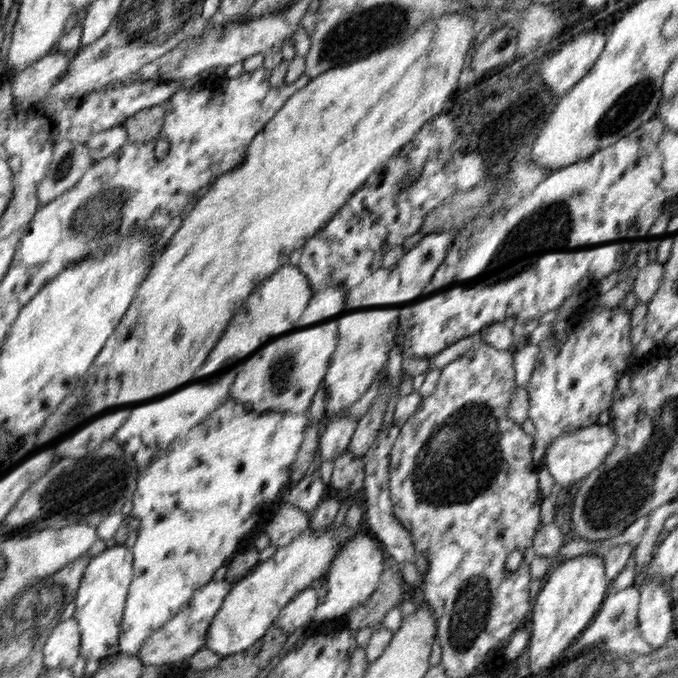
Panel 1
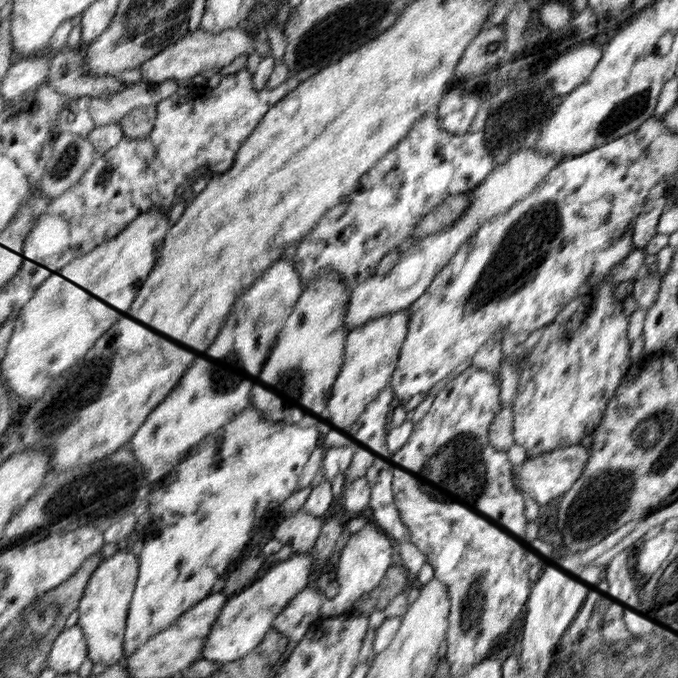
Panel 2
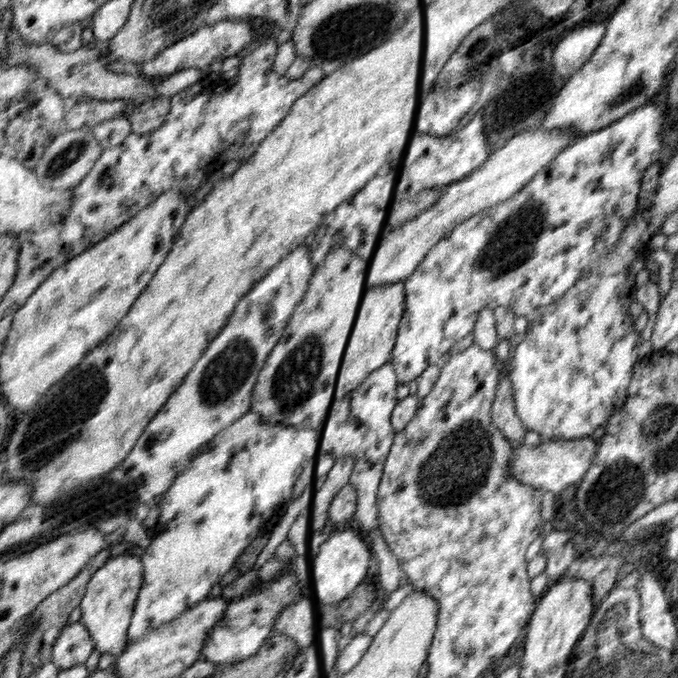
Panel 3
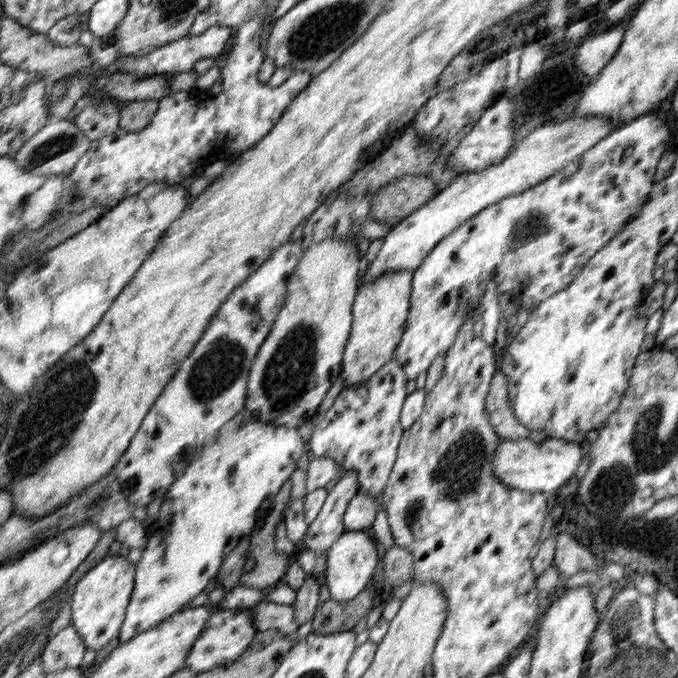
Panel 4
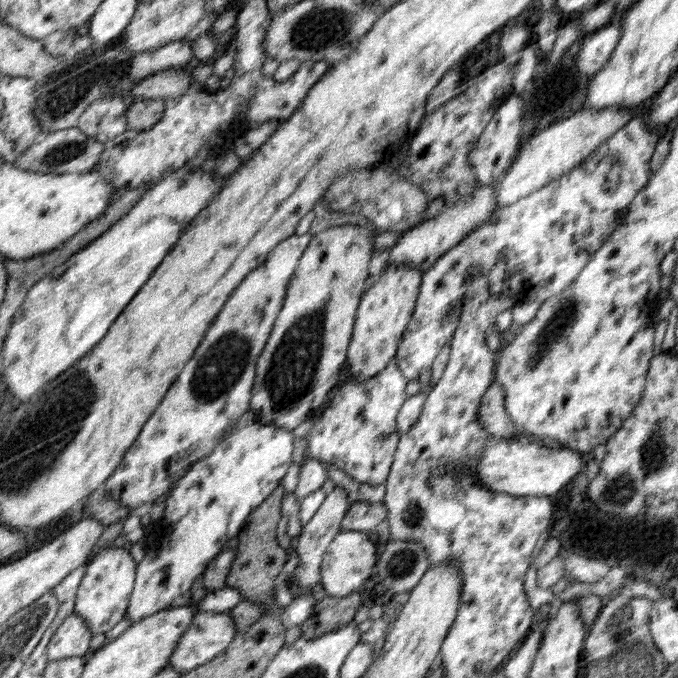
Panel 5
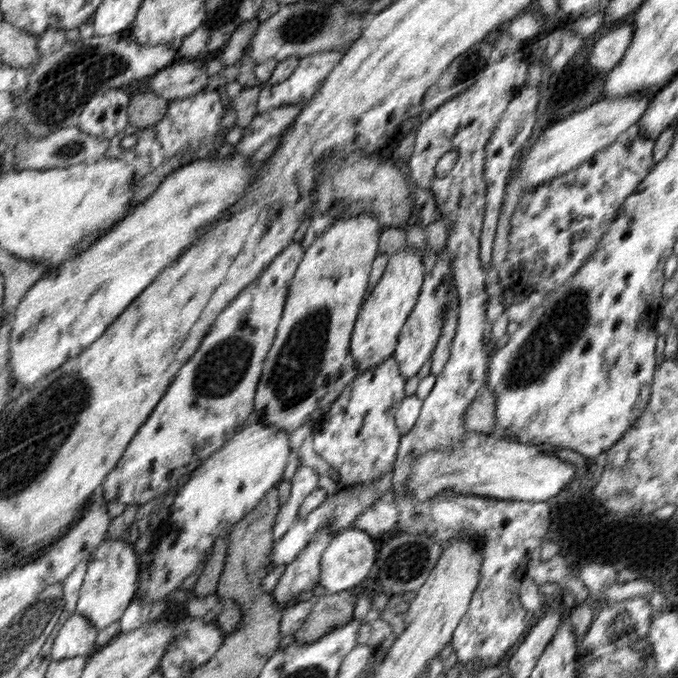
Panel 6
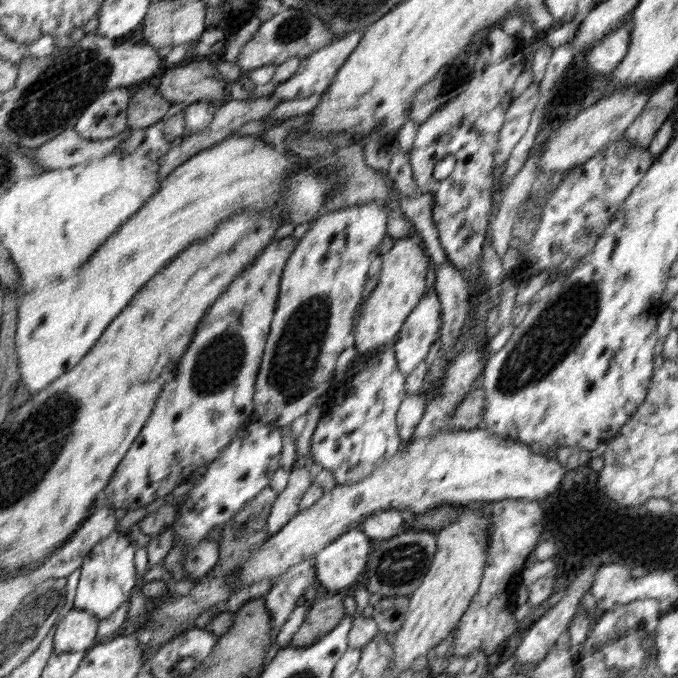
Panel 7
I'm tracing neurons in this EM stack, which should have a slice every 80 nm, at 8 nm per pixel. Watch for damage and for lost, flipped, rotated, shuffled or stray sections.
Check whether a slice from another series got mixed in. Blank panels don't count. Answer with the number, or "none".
none

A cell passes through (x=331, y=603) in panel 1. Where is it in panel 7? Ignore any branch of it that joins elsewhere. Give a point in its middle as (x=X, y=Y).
(x=339, y=564)

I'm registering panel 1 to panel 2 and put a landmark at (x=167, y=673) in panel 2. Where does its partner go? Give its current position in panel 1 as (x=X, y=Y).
(x=163, y=666)

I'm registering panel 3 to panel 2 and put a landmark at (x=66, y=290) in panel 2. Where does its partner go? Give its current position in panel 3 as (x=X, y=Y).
(x=55, y=301)

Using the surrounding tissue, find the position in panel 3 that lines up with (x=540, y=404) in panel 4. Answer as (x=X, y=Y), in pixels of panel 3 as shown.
(x=542, y=407)

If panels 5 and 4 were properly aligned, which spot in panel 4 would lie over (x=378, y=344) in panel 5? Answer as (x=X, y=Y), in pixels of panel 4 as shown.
(x=376, y=340)

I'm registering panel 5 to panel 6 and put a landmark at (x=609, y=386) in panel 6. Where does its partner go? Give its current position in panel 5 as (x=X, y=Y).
(x=606, y=381)

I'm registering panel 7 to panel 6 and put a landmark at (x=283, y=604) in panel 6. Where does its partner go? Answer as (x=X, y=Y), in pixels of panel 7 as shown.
(x=284, y=603)

